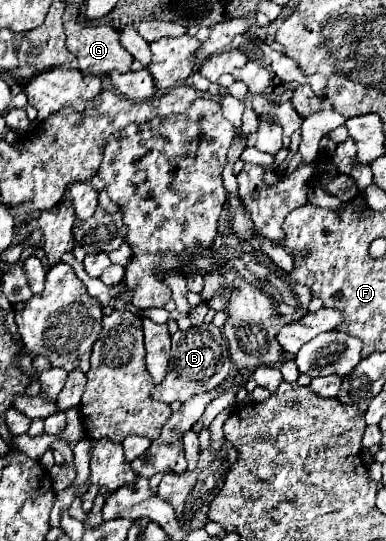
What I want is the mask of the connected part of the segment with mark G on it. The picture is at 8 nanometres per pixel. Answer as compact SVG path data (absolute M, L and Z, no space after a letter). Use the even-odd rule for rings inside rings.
M75 20L65 24L67 34L67 50L75 54L79 62L79 70L85 76L97 76L97 74L109 74L111 70L129 72L133 64L133 56L119 44L119 32L111 26L83 26Z

